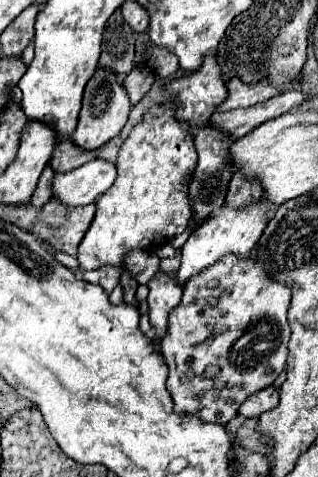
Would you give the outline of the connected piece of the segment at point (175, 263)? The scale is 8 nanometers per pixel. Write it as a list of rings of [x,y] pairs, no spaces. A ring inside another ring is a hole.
[[[177,249],[176,257],[172,259],[160,259],[159,271],[165,273],[177,272],[181,264],[181,249]]]

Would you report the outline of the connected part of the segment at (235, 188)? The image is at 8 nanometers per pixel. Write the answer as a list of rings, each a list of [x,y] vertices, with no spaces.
[[[239,172],[233,174],[233,180],[229,184],[229,192],[227,192],[227,206],[247,206],[255,200],[259,200],[263,194],[263,188],[259,184],[259,180],[247,180],[245,176],[239,176]]]

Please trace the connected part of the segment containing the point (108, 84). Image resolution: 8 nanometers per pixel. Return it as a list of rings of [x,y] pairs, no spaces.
[[[99,68],[85,86],[79,124],[77,124],[75,132],[71,134],[73,144],[77,144],[83,150],[99,150],[109,140],[113,140],[121,134],[121,130],[129,118],[129,110],[131,110],[131,102],[127,98],[125,88],[121,86],[121,82],[117,82],[117,76],[109,70]]]

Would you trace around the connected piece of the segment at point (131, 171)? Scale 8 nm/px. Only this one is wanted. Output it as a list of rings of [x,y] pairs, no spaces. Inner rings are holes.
[[[173,104],[151,106],[145,112],[143,120],[131,130],[129,138],[123,142],[119,150],[117,158],[119,176],[115,184],[97,200],[95,220],[79,246],[77,260],[81,264],[81,270],[87,272],[93,268],[101,268],[105,264],[119,266],[131,248],[143,248],[147,252],[153,252],[159,244],[171,242],[175,236],[179,236],[191,220],[191,208],[187,202],[187,188],[189,188],[187,176],[193,174],[195,166],[197,166],[197,152],[193,146],[193,138],[175,120],[175,106]]]

